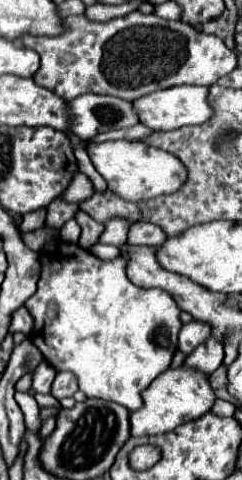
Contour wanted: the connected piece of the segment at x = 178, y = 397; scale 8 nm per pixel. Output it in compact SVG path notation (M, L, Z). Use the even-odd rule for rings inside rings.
M168 368L144 390L142 408L130 412L130 436L160 436L174 430L180 424L192 422L208 412L216 400L208 376L190 372L190 368Z

